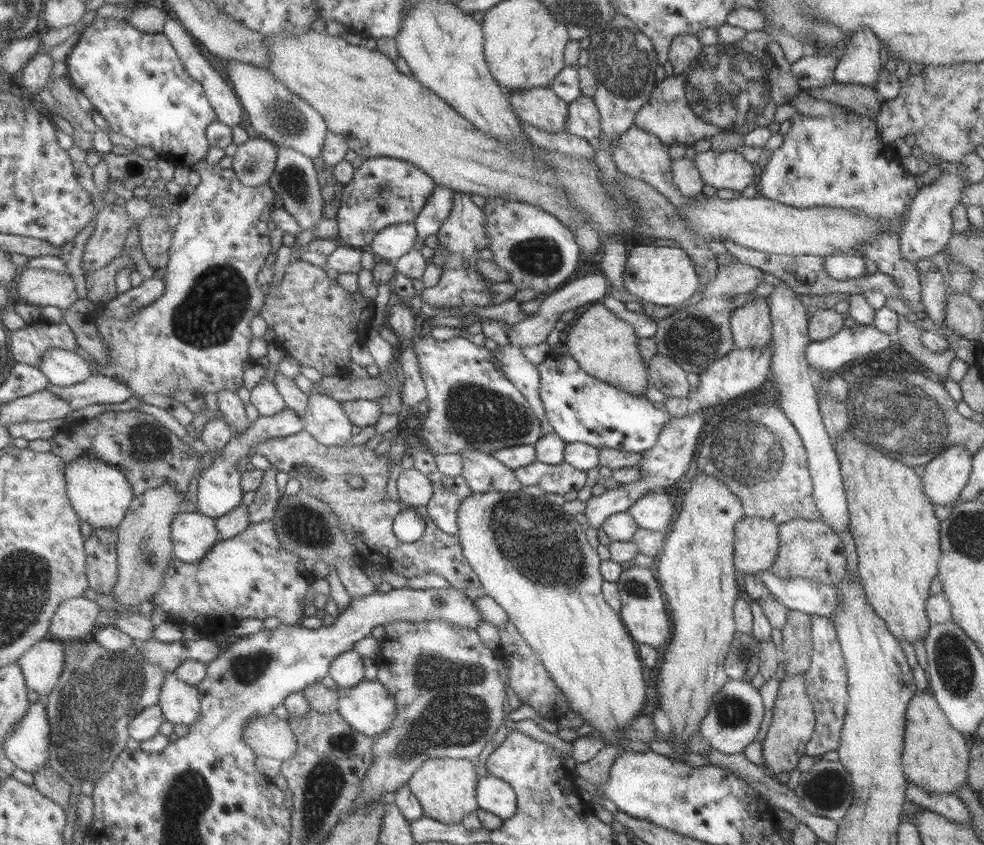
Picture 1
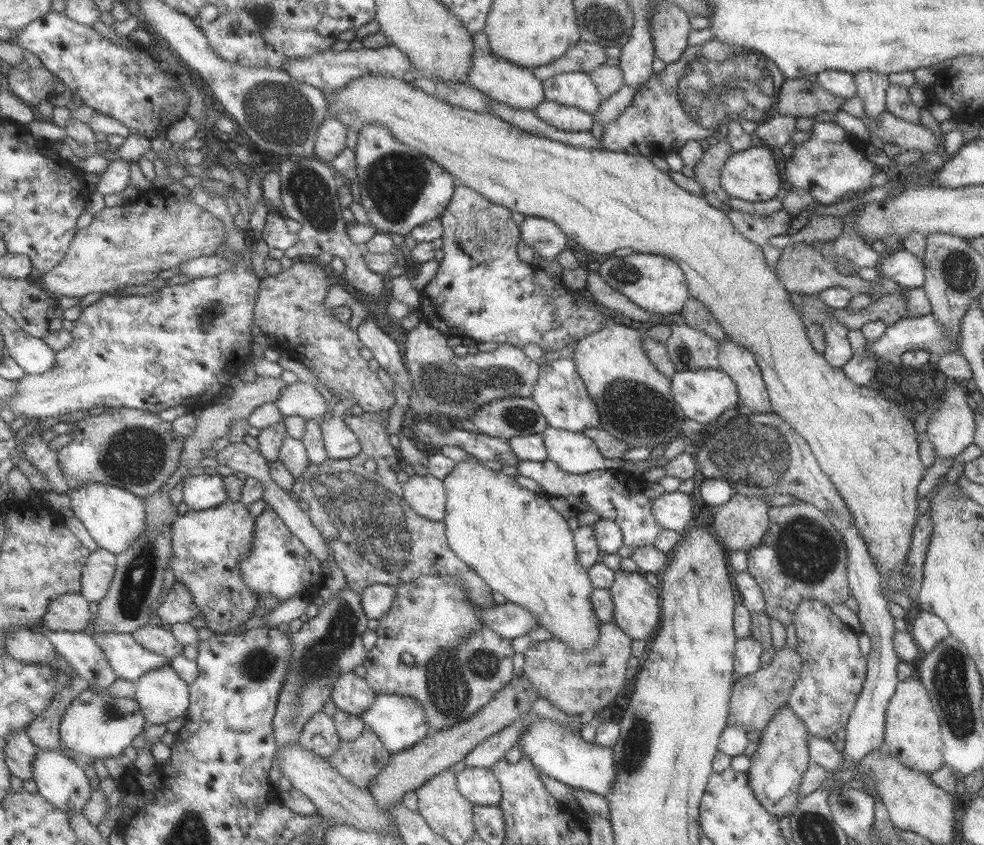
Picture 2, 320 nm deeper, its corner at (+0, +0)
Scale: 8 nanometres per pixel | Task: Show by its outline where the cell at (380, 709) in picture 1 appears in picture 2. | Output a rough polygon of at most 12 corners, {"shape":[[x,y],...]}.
{"shape":[[379,693],[361,718],[393,755],[430,735],[420,700]]}

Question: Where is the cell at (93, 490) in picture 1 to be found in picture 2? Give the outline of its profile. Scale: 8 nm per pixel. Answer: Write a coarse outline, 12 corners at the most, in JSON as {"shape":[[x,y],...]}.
{"shape":[[92,482],[68,493],[98,548],[123,555],[147,531],[146,500]]}

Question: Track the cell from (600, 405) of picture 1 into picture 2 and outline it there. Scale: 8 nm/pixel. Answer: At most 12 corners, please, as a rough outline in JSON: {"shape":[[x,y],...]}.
{"shape":[[571,356],[540,361],[531,398],[547,426],[600,427]]}

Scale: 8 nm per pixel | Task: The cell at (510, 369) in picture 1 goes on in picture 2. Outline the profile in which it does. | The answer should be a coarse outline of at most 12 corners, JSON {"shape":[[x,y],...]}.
{"shape":[[455,185],[419,311],[557,351],[611,321],[519,259],[511,211]]}

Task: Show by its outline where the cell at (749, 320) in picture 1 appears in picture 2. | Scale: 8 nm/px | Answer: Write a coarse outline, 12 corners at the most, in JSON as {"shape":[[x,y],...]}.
{"shape":[[725,337],[718,368],[735,383],[743,413],[771,413],[752,354]]}

